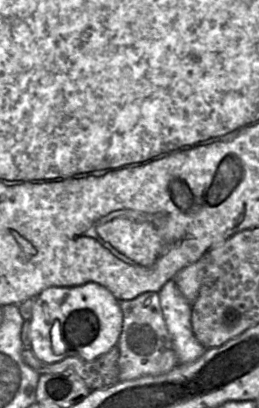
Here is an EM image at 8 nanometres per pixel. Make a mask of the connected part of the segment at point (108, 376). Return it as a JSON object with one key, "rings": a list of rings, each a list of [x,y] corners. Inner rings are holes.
{"rings":[[[31,348],[22,350],[22,358],[39,375],[76,374],[92,391],[110,388],[119,382],[119,368],[117,364],[105,366],[97,359],[84,361],[79,358],[66,358],[57,363],[45,363],[33,354]]]}

